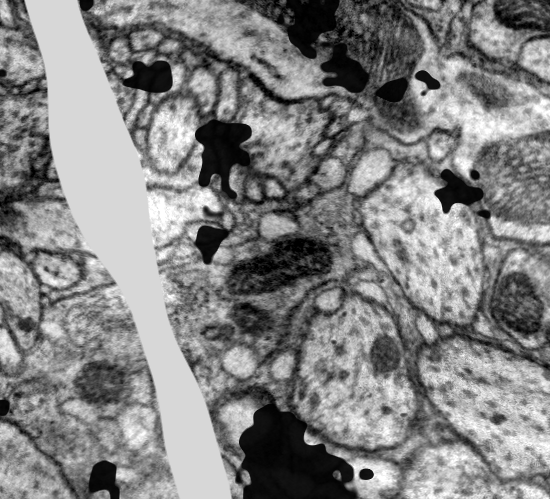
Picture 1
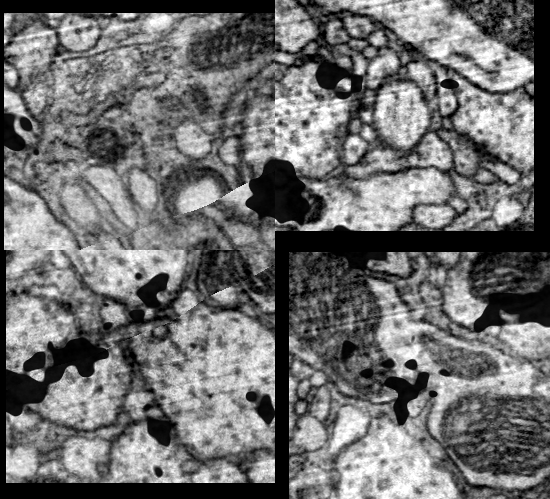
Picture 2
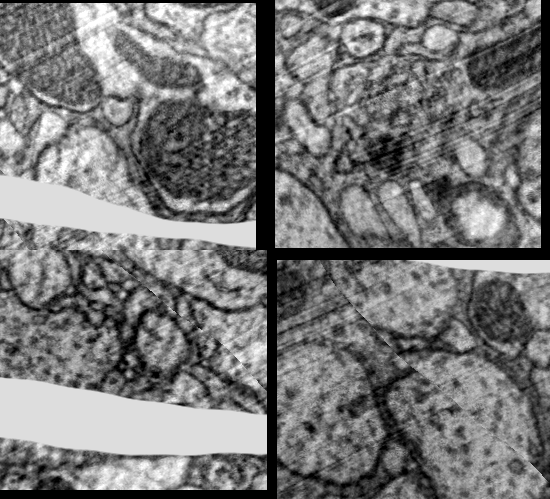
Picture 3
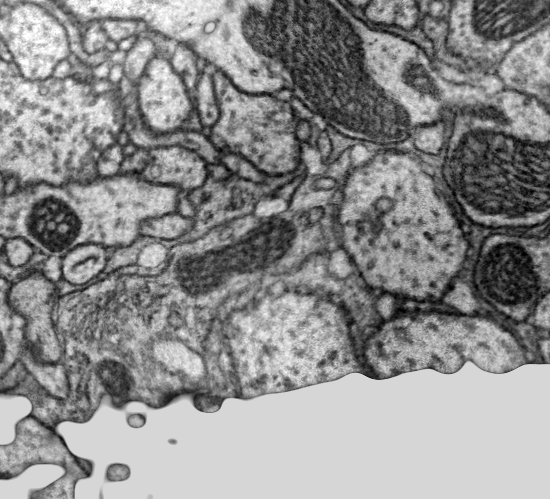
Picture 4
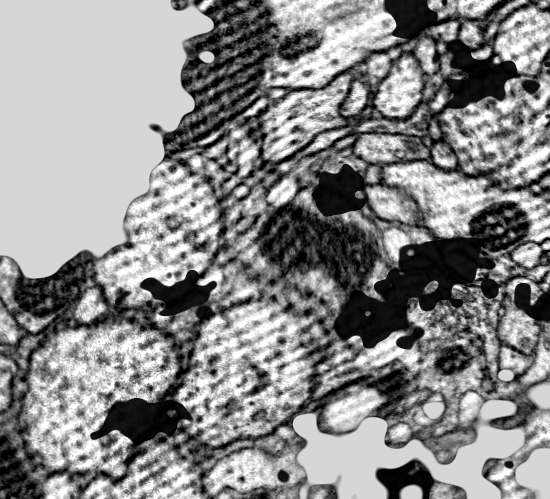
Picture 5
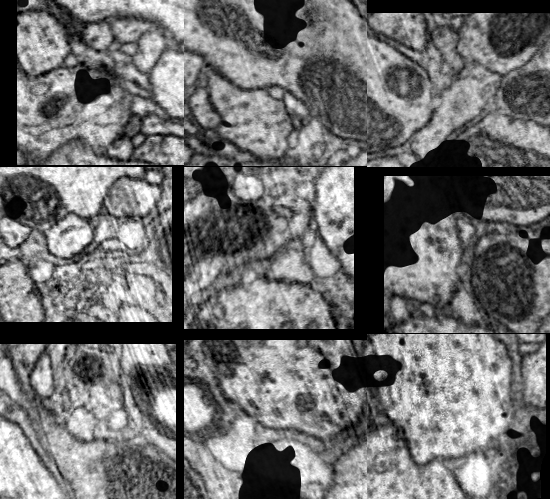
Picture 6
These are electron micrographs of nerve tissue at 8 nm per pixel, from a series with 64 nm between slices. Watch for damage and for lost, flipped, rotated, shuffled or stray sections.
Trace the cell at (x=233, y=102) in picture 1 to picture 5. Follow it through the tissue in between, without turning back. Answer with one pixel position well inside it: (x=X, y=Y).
(x=356, y=100)

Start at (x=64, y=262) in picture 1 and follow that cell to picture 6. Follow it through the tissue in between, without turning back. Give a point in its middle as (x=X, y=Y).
(x=73, y=234)

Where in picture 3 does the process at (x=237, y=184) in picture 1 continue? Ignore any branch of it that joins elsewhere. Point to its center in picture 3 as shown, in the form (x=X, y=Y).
(x=220, y=389)

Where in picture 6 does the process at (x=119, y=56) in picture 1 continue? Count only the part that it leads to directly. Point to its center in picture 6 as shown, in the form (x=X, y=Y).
(x=97, y=36)

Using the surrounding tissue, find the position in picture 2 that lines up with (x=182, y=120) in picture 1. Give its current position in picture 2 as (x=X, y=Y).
(x=409, y=112)

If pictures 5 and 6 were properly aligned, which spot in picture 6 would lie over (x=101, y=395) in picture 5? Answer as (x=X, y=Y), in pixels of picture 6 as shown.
(x=440, y=389)

